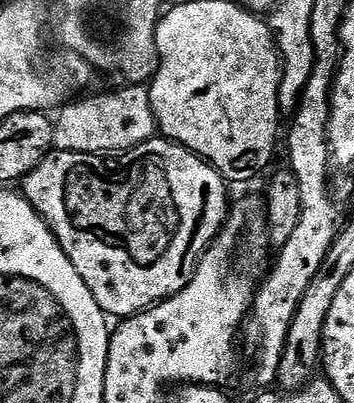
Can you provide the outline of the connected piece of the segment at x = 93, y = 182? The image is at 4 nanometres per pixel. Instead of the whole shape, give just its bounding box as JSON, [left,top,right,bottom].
[21,136,227,320]

